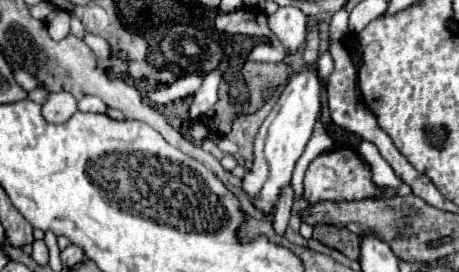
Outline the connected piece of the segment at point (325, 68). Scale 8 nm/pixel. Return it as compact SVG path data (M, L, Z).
M329 49L321 53L321 57L319 57L319 61L317 61L317 69L319 69L319 75L321 75L323 85L327 85L329 75L331 75L331 71L333 71L333 59L331 59L331 55L329 55Z

